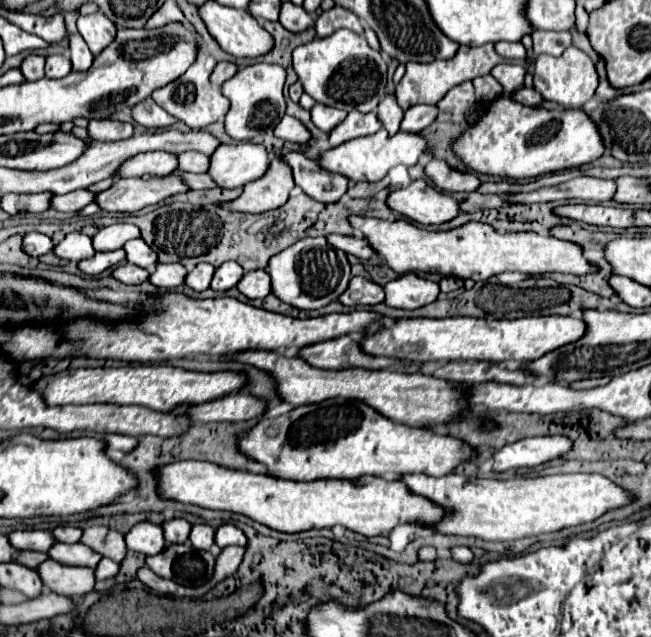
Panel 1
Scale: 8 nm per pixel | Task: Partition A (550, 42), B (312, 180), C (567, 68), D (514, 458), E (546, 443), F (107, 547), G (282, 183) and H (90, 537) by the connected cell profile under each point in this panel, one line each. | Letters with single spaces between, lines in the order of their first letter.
A
B
C
D E
F H
G

